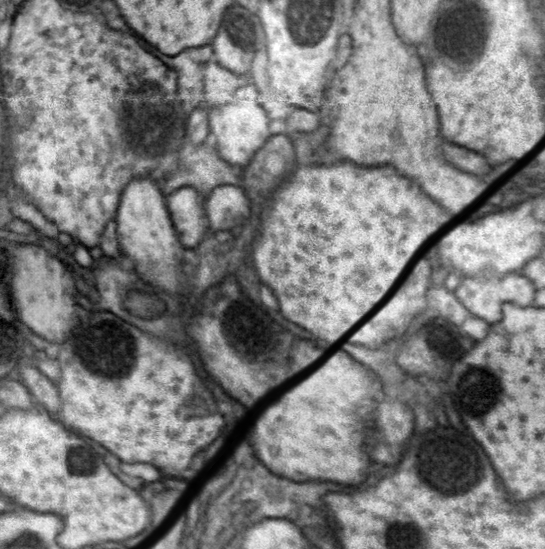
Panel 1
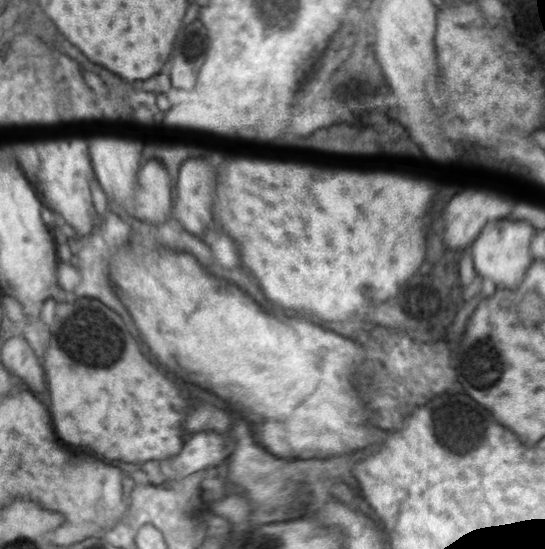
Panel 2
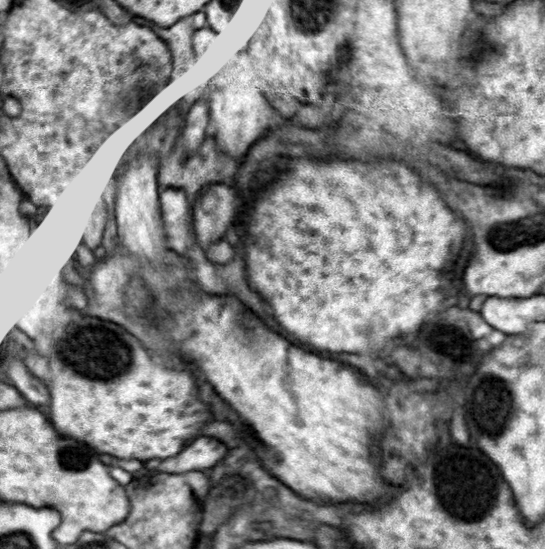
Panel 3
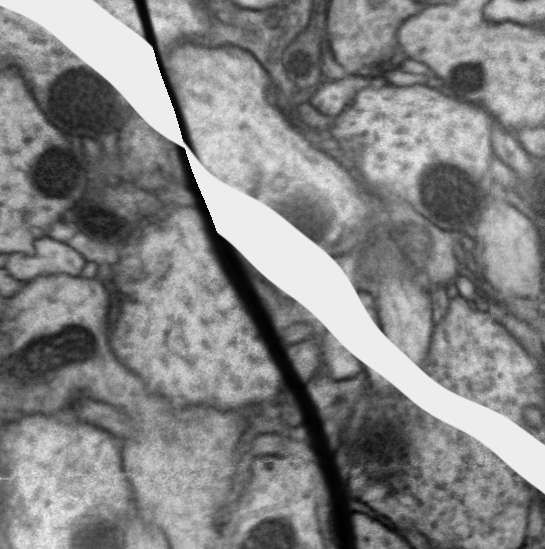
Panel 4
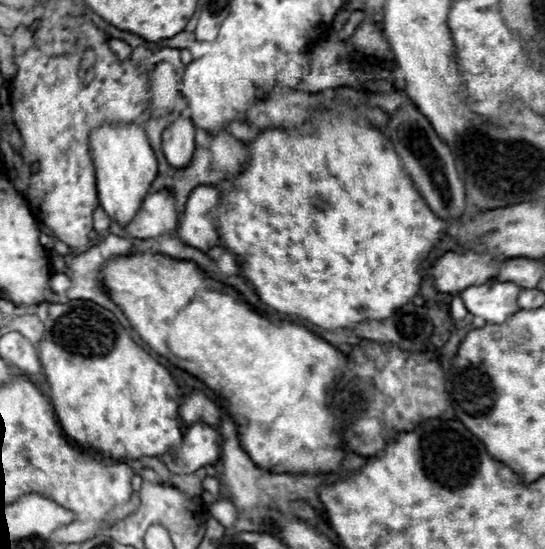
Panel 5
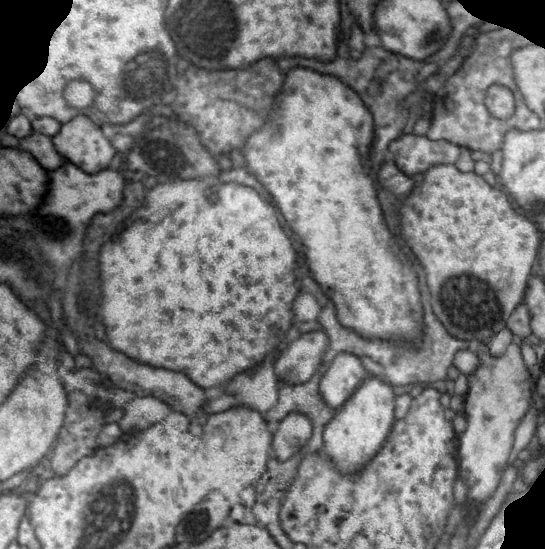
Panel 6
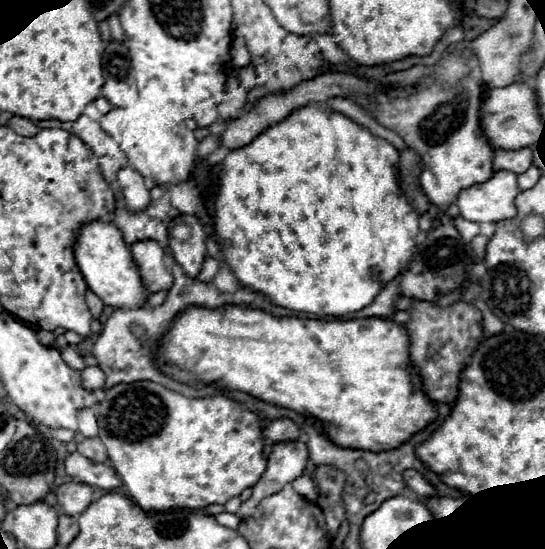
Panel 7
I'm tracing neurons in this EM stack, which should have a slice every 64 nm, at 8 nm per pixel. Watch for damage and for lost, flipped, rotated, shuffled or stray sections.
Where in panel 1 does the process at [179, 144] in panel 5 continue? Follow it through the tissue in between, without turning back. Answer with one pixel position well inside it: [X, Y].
[198, 123]

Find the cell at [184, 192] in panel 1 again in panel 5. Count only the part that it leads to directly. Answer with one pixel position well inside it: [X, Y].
[156, 215]

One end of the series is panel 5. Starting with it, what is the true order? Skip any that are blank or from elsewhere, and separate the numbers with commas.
5, 2, 6, 7, 3, 4, 1

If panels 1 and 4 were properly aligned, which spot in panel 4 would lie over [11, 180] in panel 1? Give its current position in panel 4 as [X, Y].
[539, 359]

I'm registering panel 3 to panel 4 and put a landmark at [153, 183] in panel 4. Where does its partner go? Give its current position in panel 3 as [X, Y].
[405, 387]

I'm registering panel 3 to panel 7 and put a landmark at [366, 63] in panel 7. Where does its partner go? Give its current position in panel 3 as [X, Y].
[481, 153]

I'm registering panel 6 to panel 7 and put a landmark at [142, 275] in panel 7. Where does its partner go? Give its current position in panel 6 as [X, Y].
[350, 380]

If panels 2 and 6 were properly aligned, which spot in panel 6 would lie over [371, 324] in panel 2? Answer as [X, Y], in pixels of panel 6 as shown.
[227, 173]

